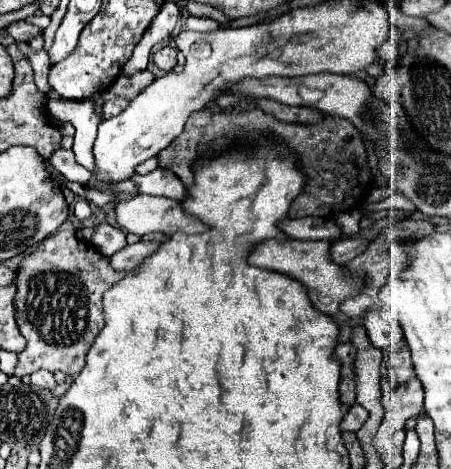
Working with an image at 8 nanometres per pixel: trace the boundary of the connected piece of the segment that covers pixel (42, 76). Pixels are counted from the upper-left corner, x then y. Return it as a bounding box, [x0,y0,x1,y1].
[17,42,51,94]

